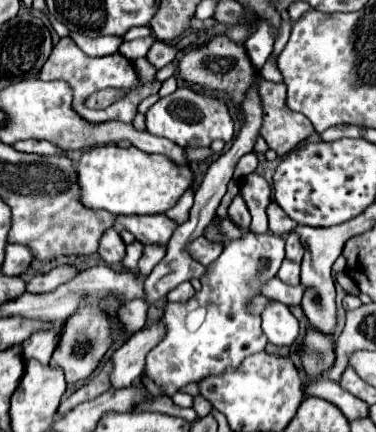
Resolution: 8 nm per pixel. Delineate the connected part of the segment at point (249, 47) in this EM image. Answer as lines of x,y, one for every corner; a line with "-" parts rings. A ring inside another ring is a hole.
260,21
260,29
256,29
256,33
248,37
248,41
244,43
248,57
252,57
252,65
256,65
256,71
262,69
264,61
272,53
272,45
274,45
274,37
272,37
270,23

